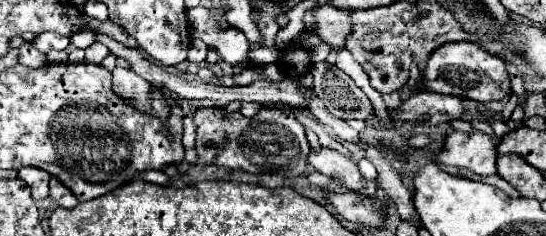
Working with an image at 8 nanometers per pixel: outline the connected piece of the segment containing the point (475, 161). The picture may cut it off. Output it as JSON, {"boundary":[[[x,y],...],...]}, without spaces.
{"boundary":[[[450,132],[444,150],[438,154],[438,162],[458,168],[468,168],[478,176],[494,176],[496,170],[496,144],[482,132],[464,134]]]}

